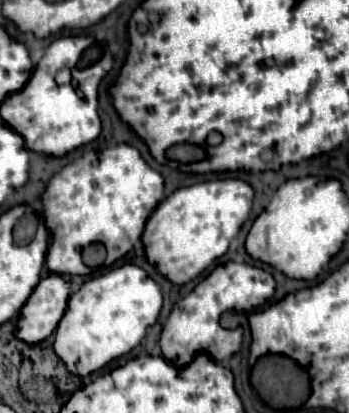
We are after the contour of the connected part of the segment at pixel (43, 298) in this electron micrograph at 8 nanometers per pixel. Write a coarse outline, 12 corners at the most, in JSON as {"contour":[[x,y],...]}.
{"contour":[[46,274],[20,310],[24,342],[52,336],[66,312],[70,282]]}

